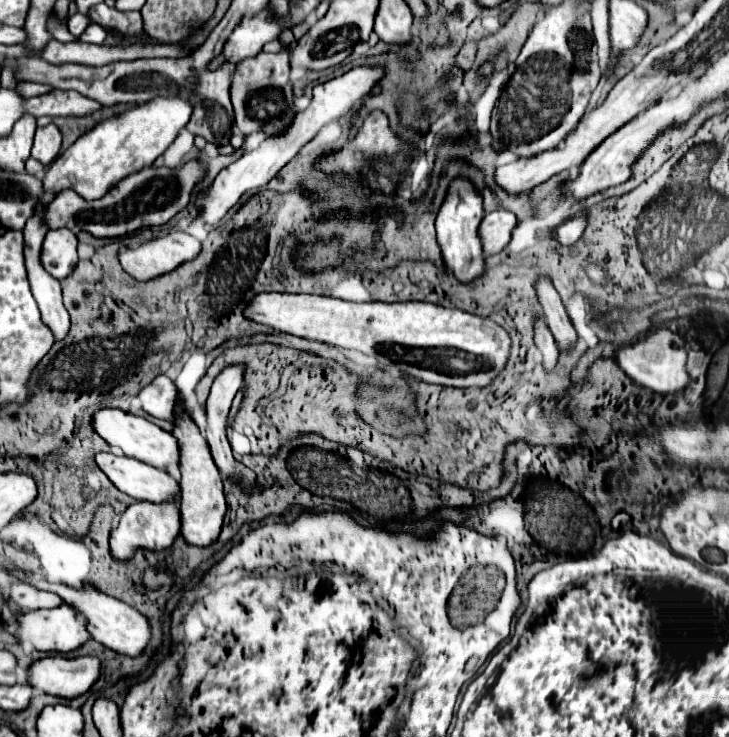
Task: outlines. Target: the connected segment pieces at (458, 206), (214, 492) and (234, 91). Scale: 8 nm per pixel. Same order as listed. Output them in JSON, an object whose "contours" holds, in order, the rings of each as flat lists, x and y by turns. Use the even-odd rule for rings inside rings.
{"contours":[[[456,178,450,182,446,198,438,210,436,234,438,234,442,258,460,282,470,282,476,276,482,276,486,270,484,252,482,252,480,236,478,236,478,226,480,226,480,220,484,216,482,202,484,202,482,194,478,192,478,188,468,178]],[[192,416,176,418,174,422,174,438,180,442,180,514,182,514,182,536,188,544,194,546,210,546,222,528,222,518,226,514,226,500,222,492,222,474,218,466,212,460,208,442,204,438,204,432,198,428]],[[280,50,278,54,260,52,256,54,256,58,244,58,244,62,240,62,240,66,236,66,236,70,232,72,230,98,234,104,234,120,242,134,254,134,258,130,264,130,268,136,272,136,286,128,294,118,292,114,288,114,288,110,292,108,292,88,288,86,288,56,288,50]]]}

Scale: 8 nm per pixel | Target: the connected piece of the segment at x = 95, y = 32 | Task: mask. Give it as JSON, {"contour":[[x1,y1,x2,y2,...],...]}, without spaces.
{"contour":[[91,22,90,26,86,28,86,32,80,36,80,40,84,42,90,42,90,44,100,45,106,40,107,32,100,25,95,22]]}

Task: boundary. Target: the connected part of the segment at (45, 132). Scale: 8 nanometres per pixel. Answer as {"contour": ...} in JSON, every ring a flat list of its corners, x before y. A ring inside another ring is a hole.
{"contour":[[54,124,38,128,36,136,34,136,32,158,36,158,38,162,48,166,58,156,60,146,62,146,62,134,60,134,60,130]]}

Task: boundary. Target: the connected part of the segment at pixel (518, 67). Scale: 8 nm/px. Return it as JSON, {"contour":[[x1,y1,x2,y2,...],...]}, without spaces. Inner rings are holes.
{"contour":[[568,2,554,6,546,14,546,18,534,26,520,56,516,58,514,64,508,66,508,72,510,72,510,78,502,86,500,98,492,112,490,132,492,132,492,138,498,138,494,140,494,146,498,150,512,150,518,156,534,156,538,152,556,148,566,138,566,134,576,128,576,124,584,116,590,104,590,96,602,78,602,68,596,54,596,42,592,36,590,16,570,16]]}

